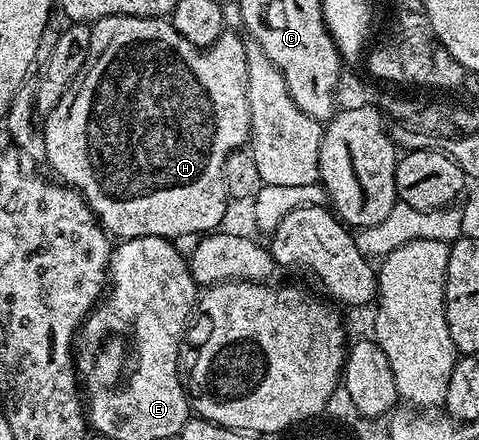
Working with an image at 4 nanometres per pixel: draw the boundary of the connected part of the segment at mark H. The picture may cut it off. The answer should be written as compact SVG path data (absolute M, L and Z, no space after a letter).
M102 16L100 20L91 24L91 41L89 42L89 58L85 58L85 66L81 66L81 74L77 74L77 78L68 88L67 93L61 98L61 102L57 102L57 106L53 106L51 113L45 117L41 124L41 131L45 138L45 150L47 151L46 163L51 164L51 168L56 172L54 175L58 177L62 183L72 187L80 196L83 197L91 213L99 219L99 224L112 237L119 240L132 240L133 238L141 238L142 236L166 236L168 238L176 238L175 236L191 236L198 237L200 234L214 232L220 227L219 224L223 220L223 215L227 212L227 204L229 205L229 197L225 190L225 182L223 181L223 167L225 166L225 158L230 152L240 151L248 143L251 134L251 123L249 122L249 98L247 97L247 52L244 41L239 41L239 35L233 30L224 30L217 40L210 44L208 48L194 48L185 38L181 38L181 34L177 34L177 30L172 26L170 19L156 18L153 16Z

